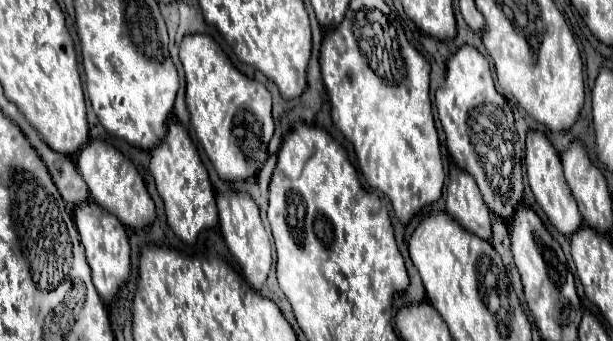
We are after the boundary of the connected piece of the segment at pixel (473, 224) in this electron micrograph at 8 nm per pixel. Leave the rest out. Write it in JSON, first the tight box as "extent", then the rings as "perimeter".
{"extent":[447,167,491,241],"perimeter":[[[451,167],[451,181],[447,187],[447,215],[453,217],[461,227],[465,227],[467,231],[475,233],[477,237],[489,241],[491,239],[491,213],[485,207],[481,193],[477,191],[477,183],[473,181],[473,177],[457,167]]]}

